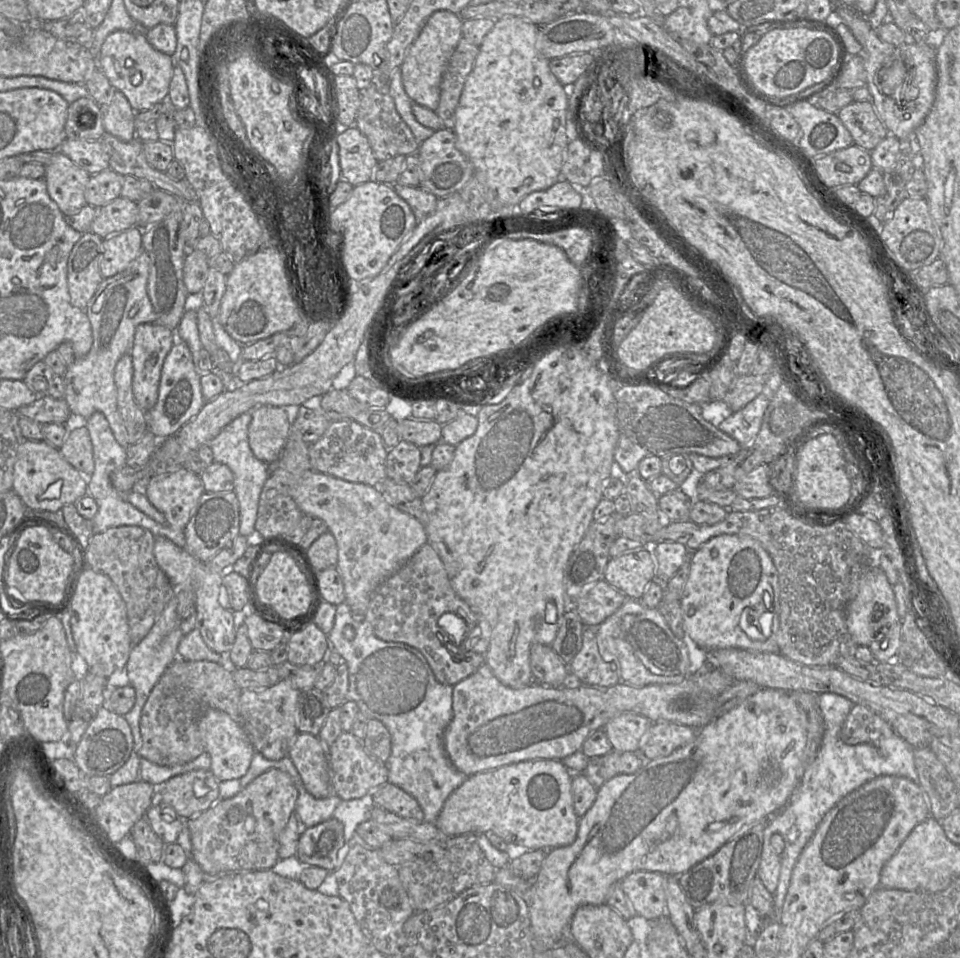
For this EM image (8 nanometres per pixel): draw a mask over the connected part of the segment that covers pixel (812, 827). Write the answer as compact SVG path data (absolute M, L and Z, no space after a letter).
M836 693L819 694L819 707L824 719L824 734L817 756L806 767L799 785L786 805L771 816L766 823L764 831L769 830L771 836L775 833L780 834L785 842L784 851L780 855L781 869L778 886L774 893L774 919L779 923L793 868L826 813L847 794L881 775L901 776L918 783L918 774L914 764L915 747L898 734L881 741L882 754L871 744L849 745L840 739L842 725L853 705L849 699Z

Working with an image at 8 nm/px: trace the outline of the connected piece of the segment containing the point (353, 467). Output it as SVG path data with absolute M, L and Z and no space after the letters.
M351 419L331 421L329 427L322 437L310 445L309 458L312 469L334 476L336 478L356 483L364 483L370 486L379 486L386 475L386 459L389 449L386 448L382 440L380 431L371 430Z

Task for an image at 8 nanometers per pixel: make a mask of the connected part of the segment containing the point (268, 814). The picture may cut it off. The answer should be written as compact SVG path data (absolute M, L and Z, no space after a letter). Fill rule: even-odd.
M269 769L253 779L231 798L218 800L204 812L187 820L191 839L191 856L207 876L239 870L269 870L279 860L280 835L295 810L298 790L286 772Z

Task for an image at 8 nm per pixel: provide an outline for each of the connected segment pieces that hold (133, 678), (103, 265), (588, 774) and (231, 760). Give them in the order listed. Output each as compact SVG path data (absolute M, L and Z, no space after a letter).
M173 596L166 604L160 616L152 626L149 633L131 649L126 670L130 685L134 687L136 692L136 701L133 708L123 717L128 722L134 740L132 751L138 751L142 744L142 736L140 733L140 717L142 709L161 676L166 669L178 658L178 645L183 637L180 629L180 617L177 614L178 599Z
M133 226L102 240L103 254L99 269L103 278L124 271L143 251L143 229Z
M612 750L603 756L590 758L582 774L596 789L599 789L616 775L632 774L638 771L643 765L639 753Z
M208 709L199 720L199 731L211 758L210 770L218 781L234 780L246 774L255 749L238 719L218 709Z

